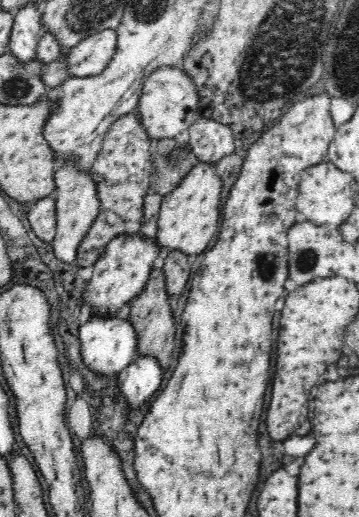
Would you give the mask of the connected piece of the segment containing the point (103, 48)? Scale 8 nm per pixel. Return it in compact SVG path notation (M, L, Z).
M108 29L108 31L88 36L87 39L80 41L76 46L68 48L66 51L62 49L62 57L60 59L63 59L63 63L67 66L68 78L89 78L102 72L116 52L116 45L116 31L115 29Z

